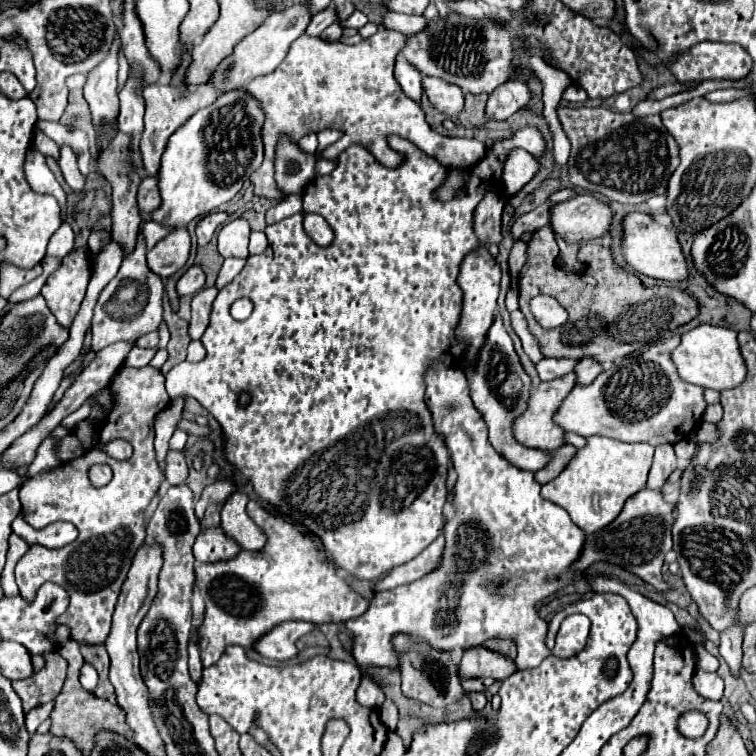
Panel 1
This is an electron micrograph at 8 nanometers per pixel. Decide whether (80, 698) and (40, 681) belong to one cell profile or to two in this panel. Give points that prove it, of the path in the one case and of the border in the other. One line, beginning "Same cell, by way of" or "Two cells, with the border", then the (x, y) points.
Two cells, with the border (53, 701), (60, 694), (60, 691), (62, 691), (67, 677), (67, 661), (60, 655), (60, 653), (58, 653), (57, 650)

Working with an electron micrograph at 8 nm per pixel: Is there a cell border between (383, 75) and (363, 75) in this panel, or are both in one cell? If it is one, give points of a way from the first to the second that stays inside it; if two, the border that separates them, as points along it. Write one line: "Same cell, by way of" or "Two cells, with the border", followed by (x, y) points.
Same cell, by way of (372, 72)

